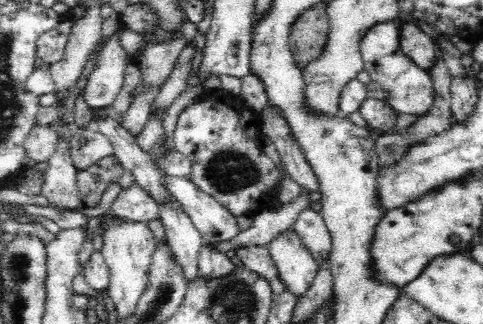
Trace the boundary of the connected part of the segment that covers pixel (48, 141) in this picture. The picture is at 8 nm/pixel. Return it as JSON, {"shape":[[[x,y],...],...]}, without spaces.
{"shape":[[[60,118],[56,122],[42,127],[35,126],[25,138],[23,145],[26,156],[35,163],[46,162],[55,153],[60,136],[54,127],[59,120]]]}

